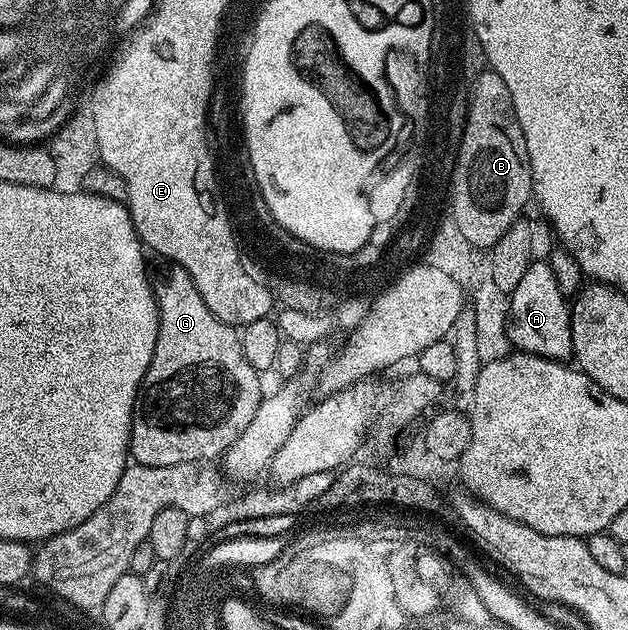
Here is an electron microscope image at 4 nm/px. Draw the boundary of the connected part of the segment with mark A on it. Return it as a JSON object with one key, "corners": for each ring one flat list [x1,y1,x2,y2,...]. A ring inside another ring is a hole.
{"corners":[[533,260,518,286,508,295,509,345,522,354,538,354,556,362,565,362,573,357,571,340,571,304,559,290,555,275,548,261]]}

